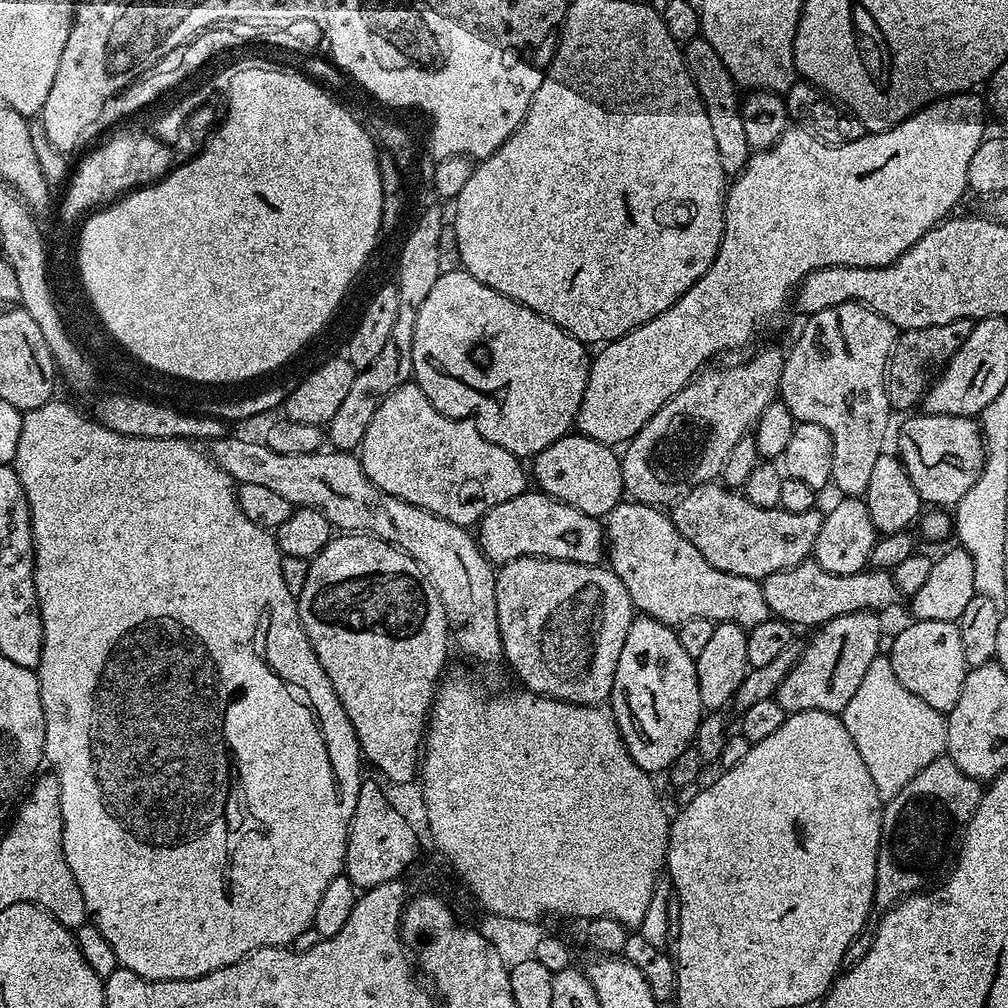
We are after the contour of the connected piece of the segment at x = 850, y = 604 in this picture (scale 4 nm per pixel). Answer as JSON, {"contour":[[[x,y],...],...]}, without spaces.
{"contour":[[[812,558],[803,560],[793,568],[770,574],[762,582],[762,587],[769,613],[775,619],[784,620],[793,626],[819,626],[842,614],[855,612],[879,613],[880,608],[888,608],[898,600],[896,587],[887,571],[865,570],[858,574],[839,576],[822,570],[822,566],[818,566]]]}

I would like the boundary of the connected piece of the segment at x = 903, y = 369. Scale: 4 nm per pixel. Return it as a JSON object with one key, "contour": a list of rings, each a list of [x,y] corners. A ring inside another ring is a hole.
{"contour":[[[955,320],[954,322],[946,322],[945,324],[935,324],[934,326],[926,326],[925,328],[910,328],[904,331],[901,331],[899,335],[896,337],[896,345],[892,348],[892,353],[888,355],[888,370],[884,373],[884,389],[886,390],[886,394],[888,395],[888,407],[889,409],[895,410],[896,408],[900,412],[907,413],[909,410],[907,408],[912,408],[921,403],[924,399],[925,392],[928,391],[929,388],[932,386],[932,381],[936,379],[937,376],[940,375],[941,372],[944,371],[944,367],[952,361],[952,356],[954,353],[960,349],[962,346],[962,342],[966,338],[970,338],[970,334],[972,333],[974,324],[973,321],[970,320]]]}

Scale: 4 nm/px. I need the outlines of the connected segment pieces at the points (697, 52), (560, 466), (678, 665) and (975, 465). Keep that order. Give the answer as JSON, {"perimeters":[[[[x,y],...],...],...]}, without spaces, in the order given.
{"perimeters":[[[[703,35],[695,36],[686,45],[683,45],[684,64],[692,76],[692,84],[704,103],[706,118],[710,118],[710,131],[714,134],[714,143],[718,146],[718,162],[722,164],[725,174],[739,174],[748,160],[750,149],[746,142],[745,127],[741,114],[741,101],[736,98],[738,85],[732,79],[722,58],[714,51],[714,46],[704,40]]],[[[569,434],[554,441],[546,450],[536,453],[530,464],[530,476],[537,480],[539,491],[545,492],[561,504],[569,504],[582,514],[607,517],[625,495],[620,469],[620,456],[609,445],[591,440],[588,436]]],[[[643,614],[633,619],[618,654],[618,666],[612,679],[610,711],[630,758],[649,774],[663,773],[695,741],[702,719],[696,662],[690,654],[686,654],[686,650],[682,650],[679,635],[669,625]]],[[[909,415],[901,426],[895,451],[925,505],[956,506],[982,474],[985,447],[980,425],[966,416],[919,415]]]]}

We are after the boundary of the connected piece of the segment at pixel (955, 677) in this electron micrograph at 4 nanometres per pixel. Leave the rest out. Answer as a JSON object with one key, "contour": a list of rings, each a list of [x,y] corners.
{"contour":[[[913,619],[892,640],[890,659],[894,674],[898,674],[898,682],[910,690],[910,694],[918,694],[926,706],[934,706],[934,710],[948,713],[958,702],[958,694],[962,694],[962,682],[969,666],[963,657],[962,638],[956,622],[930,622]]]}

